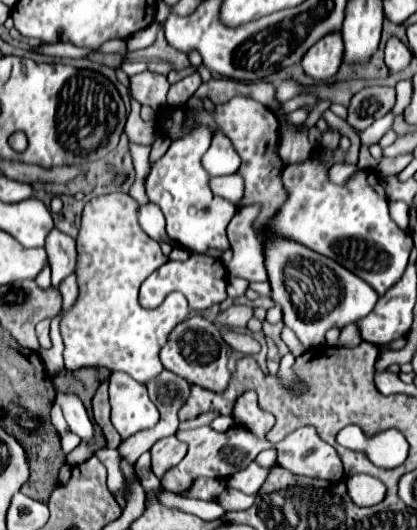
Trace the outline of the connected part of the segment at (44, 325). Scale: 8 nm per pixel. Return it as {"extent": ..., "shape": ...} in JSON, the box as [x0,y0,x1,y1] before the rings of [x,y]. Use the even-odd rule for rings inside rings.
{"extent":[36,320,50,348],"shape":[[[42,320],[36,326],[36,334],[38,334],[38,340],[40,340],[40,347],[47,348],[47,346],[50,346],[50,320]]]}

